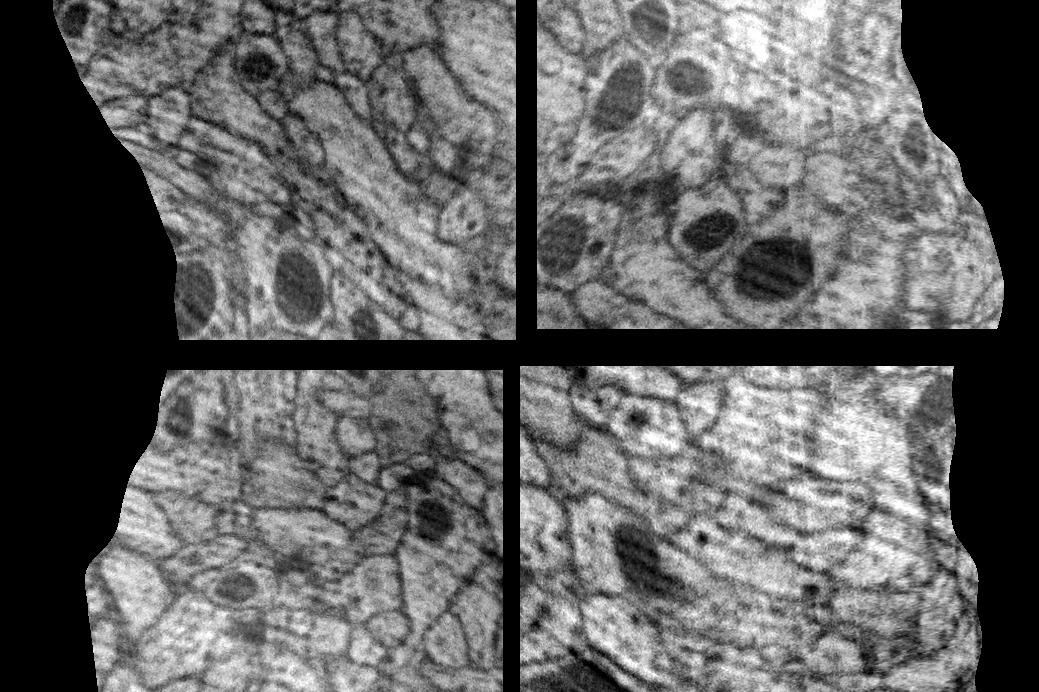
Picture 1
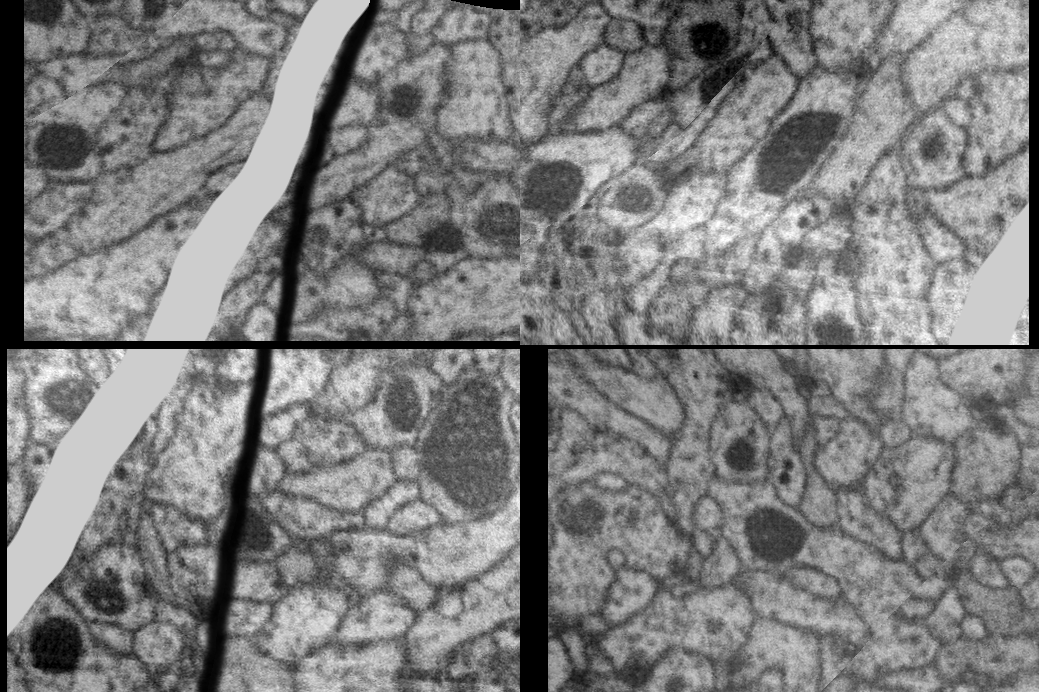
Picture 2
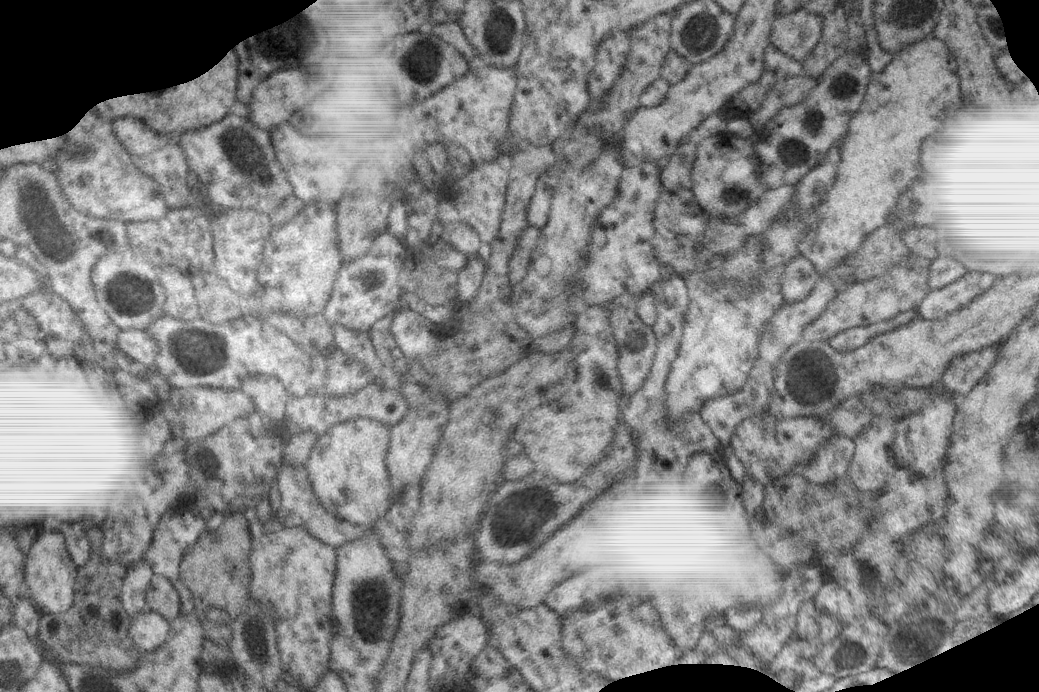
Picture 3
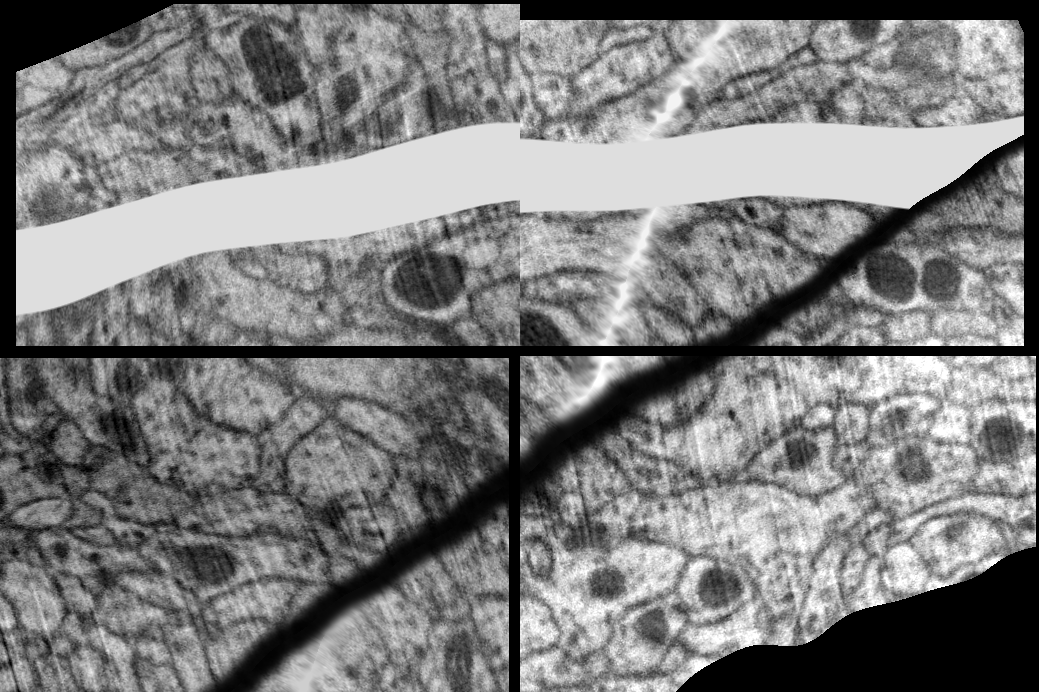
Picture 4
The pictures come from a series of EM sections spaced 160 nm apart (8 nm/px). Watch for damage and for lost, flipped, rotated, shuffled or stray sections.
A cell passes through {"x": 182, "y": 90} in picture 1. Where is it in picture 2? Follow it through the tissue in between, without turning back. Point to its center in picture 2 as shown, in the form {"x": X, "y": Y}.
{"x": 200, "y": 7}

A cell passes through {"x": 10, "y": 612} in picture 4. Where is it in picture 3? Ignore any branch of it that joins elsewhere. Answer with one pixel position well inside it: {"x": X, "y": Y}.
{"x": 8, "y": 569}

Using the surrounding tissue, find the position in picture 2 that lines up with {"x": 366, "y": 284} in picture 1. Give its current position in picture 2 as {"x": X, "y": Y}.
{"x": 65, "y": 220}

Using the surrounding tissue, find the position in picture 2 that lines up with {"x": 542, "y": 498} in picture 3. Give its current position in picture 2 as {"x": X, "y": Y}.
{"x": 966, "y": 147}

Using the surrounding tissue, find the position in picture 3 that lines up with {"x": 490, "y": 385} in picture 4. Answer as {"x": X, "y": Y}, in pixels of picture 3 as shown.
{"x": 523, "y": 404}

